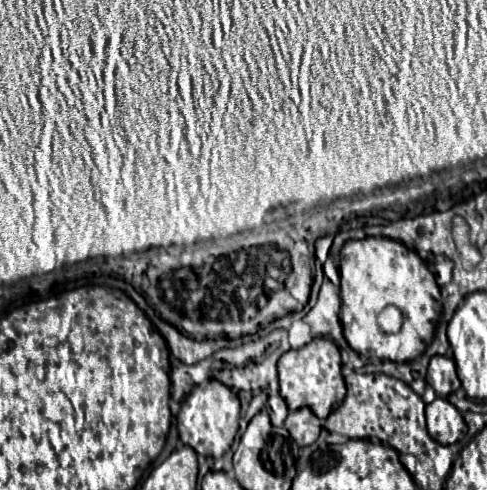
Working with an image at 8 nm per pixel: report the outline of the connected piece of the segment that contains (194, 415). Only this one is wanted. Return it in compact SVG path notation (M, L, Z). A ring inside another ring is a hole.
M210 379L206 385L196 385L188 393L188 397L182 401L182 407L176 419L178 419L178 433L184 445L192 447L198 455L220 459L230 449L238 433L240 401L232 389L228 389L216 379Z

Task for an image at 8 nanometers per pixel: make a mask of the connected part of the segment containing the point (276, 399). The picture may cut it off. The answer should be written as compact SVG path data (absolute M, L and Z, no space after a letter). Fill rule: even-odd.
M272 395L268 398L267 404L272 425L282 427L288 415L288 405L286 401L284 401L280 395Z

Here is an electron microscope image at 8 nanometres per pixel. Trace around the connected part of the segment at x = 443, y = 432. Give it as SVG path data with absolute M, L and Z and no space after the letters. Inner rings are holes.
M440 397L426 405L426 423L430 437L436 439L440 445L456 443L466 431L462 413L452 403Z

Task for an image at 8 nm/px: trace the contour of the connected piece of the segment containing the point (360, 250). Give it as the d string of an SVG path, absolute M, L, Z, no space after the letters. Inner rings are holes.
M386 237L346 241L340 251L340 299L340 321L348 345L362 357L390 359L396 363L412 361L426 351L443 309L441 291L430 267L416 251ZM388 305L396 305L402 311L404 321L398 333L378 329L378 313Z

